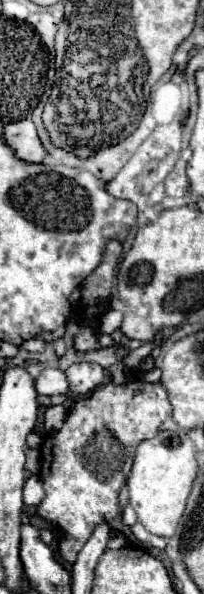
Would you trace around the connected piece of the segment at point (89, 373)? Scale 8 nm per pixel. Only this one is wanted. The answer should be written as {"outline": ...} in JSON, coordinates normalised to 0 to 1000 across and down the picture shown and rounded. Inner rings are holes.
{"outline":[[[392,609],[392,613],[353,613],[324,620],[324,640],[343,643],[343,657],[324,660],[324,667],[363,667],[363,663],[441,663],[461,653],[480,653],[520,630],[500,623],[500,616],[451,613],[451,609]]]}

